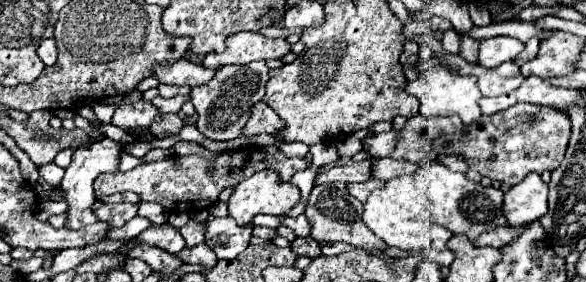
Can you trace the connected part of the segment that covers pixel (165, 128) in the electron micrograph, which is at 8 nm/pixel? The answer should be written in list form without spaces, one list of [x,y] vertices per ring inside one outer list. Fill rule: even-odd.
[[[163,115],[161,123],[153,123],[151,125],[151,133],[159,139],[165,137],[177,137],[183,129],[183,121],[179,119],[179,115]]]

